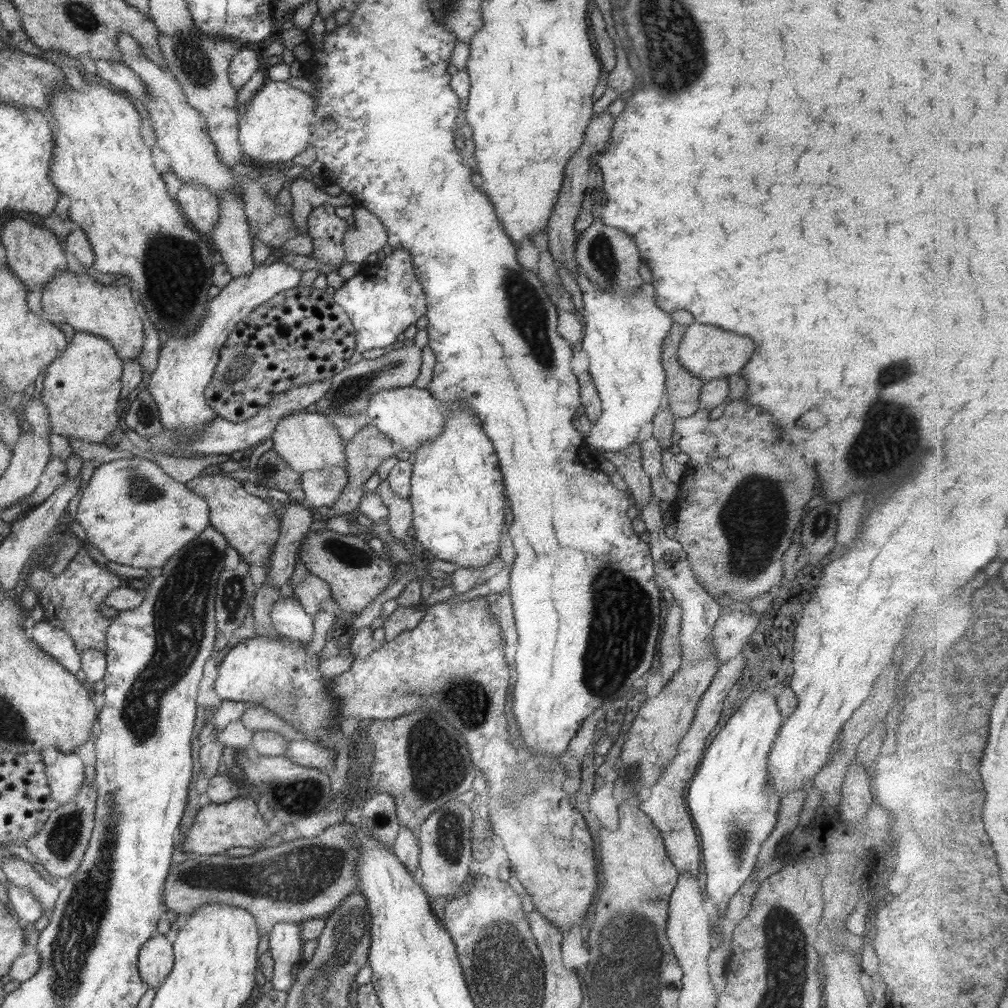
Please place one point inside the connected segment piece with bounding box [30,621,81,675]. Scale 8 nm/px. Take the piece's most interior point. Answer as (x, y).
(61, 648)

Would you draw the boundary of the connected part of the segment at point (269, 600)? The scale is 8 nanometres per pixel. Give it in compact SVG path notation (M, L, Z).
M264 581L259 588L256 588L254 598L252 599L252 616L258 623L258 636L269 636L269 638L278 638L280 634L274 629L271 622L272 609L274 603L280 599L280 589L274 585L268 585Z

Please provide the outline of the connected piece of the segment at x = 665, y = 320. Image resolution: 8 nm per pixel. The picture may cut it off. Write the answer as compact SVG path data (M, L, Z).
M583 272L575 274L575 278L584 304L579 315L585 327L582 348L590 359L589 373L602 408L600 419L585 435L585 444L597 454L622 451L634 442L641 442L640 430L655 418L666 402L661 346L674 322L669 313L656 306L656 290L650 283L642 284L636 293L616 297L597 288Z

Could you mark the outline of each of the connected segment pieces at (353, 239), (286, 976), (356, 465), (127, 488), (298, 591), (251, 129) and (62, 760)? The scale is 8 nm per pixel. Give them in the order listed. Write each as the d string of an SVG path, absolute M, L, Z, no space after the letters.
M358 208L353 216L352 225L342 237L344 258L348 264L365 265L367 256L386 246L389 235L384 224L366 208Z
M280 922L270 931L270 954L274 960L274 976L270 987L288 992L293 985L292 967L302 956L302 938L296 923Z
M371 423L362 426L362 430L356 432L356 436L347 443L345 452L348 456L348 484L346 484L346 488L340 493L338 500L326 511L326 519L332 517L338 518L339 516L346 515L359 507L364 494L364 483L366 483L372 474L376 472L378 466L380 466L380 463L384 459L395 455L398 460L404 460L404 458L402 458L402 451L394 449L392 447L392 441L386 440L385 434Z
M140 457L122 458L96 467L88 487L80 496L76 520L86 532L88 543L98 548L110 562L134 568L162 568L190 541L210 525L209 508L204 498L194 494L184 483L176 482L160 466Z
M310 573L293 590L304 610L312 616L320 611L324 601L334 601L329 584L316 575L310 575Z
M266 81L248 104L246 113L239 120L239 144L244 159L265 165L290 165L308 146L314 100L286 81Z
M62 753L57 755L56 762L45 768L51 798L56 806L70 803L84 783L84 764L81 758L74 753Z

